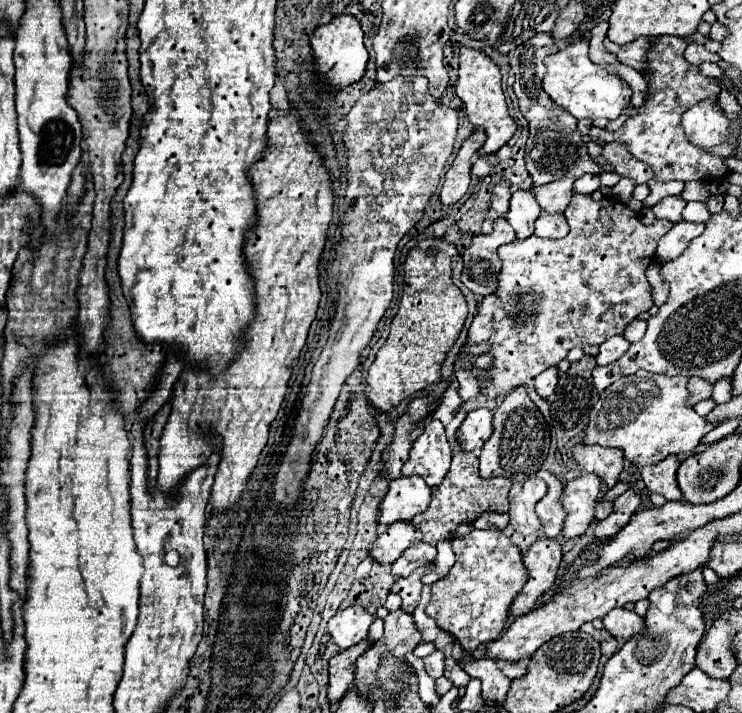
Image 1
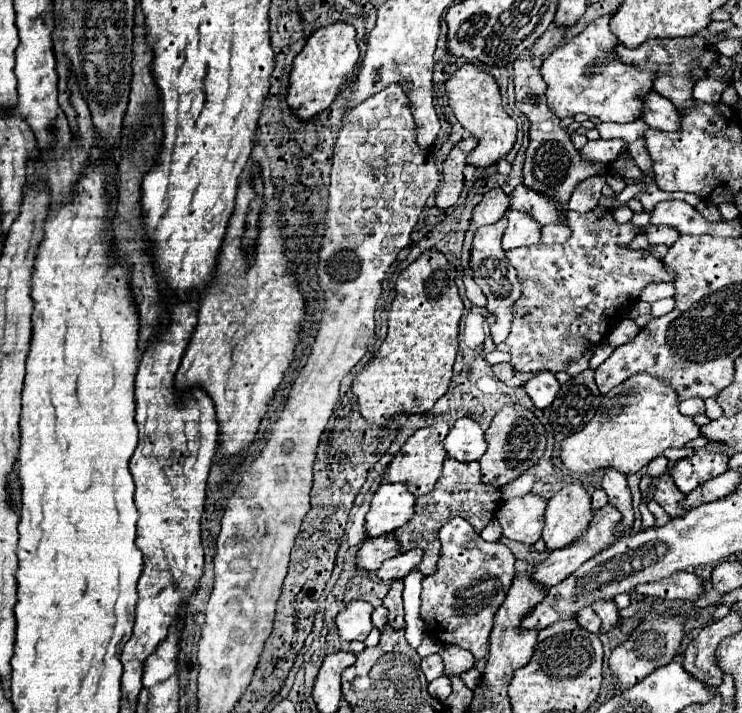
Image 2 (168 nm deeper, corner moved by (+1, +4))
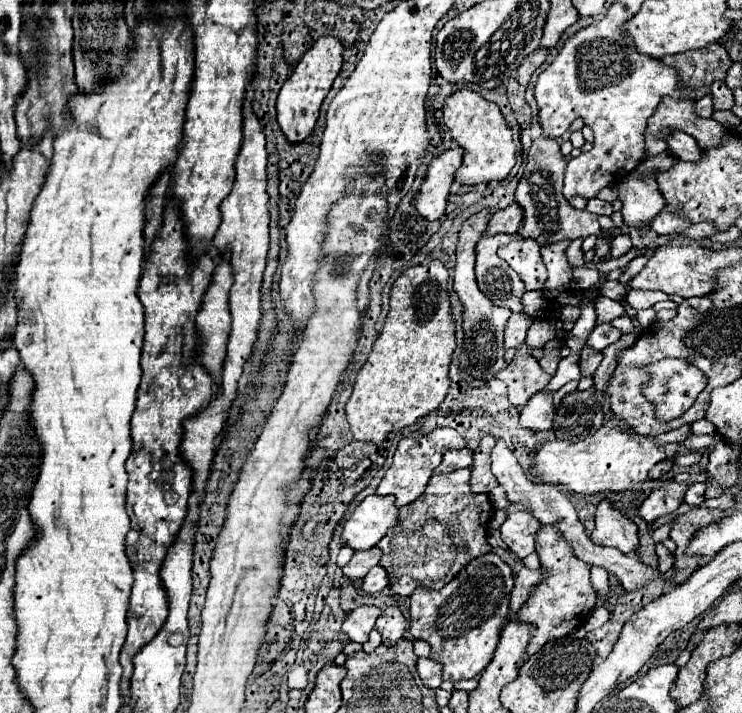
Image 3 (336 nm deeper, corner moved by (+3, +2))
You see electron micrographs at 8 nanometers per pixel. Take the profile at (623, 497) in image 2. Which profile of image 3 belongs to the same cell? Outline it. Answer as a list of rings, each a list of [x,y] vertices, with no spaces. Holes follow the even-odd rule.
[[[603,499],[597,505],[595,531],[591,533],[591,539],[597,545],[609,545],[623,553],[631,553],[639,547],[637,525],[629,521],[629,517],[623,511],[615,509],[609,499]]]

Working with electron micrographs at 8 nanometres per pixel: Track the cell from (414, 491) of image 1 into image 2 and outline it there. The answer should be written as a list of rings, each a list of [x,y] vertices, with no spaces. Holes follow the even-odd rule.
[[[383,483],[371,497],[365,515],[367,537],[381,537],[405,525],[413,517],[415,497],[403,483]]]

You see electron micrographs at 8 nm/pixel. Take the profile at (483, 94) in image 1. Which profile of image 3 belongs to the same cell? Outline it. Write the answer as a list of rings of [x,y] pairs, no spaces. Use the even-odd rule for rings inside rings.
[[[467,85],[457,89],[445,99],[443,105],[443,121],[449,127],[453,139],[465,149],[463,165],[455,173],[455,181],[463,185],[479,185],[491,183],[495,179],[505,179],[515,165],[515,143],[511,127],[501,115],[499,107]]]

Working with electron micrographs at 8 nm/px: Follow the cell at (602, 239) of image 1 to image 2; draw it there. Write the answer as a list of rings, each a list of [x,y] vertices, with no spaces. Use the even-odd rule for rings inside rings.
[[[597,205],[593,211],[587,211],[587,213],[569,211],[569,213],[567,213],[567,225],[569,225],[569,229],[571,229],[571,239],[569,239],[567,243],[563,243],[563,245],[543,245],[543,243],[537,243],[537,245],[533,245],[533,247],[519,247],[519,249],[507,251],[507,259],[511,261],[511,265],[517,269],[519,277],[523,279],[523,295],[521,295],[521,299],[519,299],[519,301],[515,303],[515,307],[513,307],[515,315],[513,315],[511,333],[509,333],[509,337],[507,337],[501,345],[497,345],[497,349],[499,349],[499,351],[507,351],[507,353],[511,355],[511,365],[513,365],[517,371],[523,371],[523,373],[527,373],[527,371],[529,371],[529,373],[539,373],[539,371],[543,371],[543,369],[553,371],[553,373],[565,371],[571,359],[579,359],[585,349],[593,349],[595,345],[599,345],[599,343],[609,335],[611,327],[613,327],[615,323],[619,323],[619,319],[623,317],[625,309],[629,307],[629,301],[635,301],[635,299],[639,297],[639,291],[641,291],[643,287],[647,287],[649,283],[661,283],[661,281],[667,281],[667,283],[669,283],[669,281],[673,281],[673,277],[671,277],[671,273],[665,269],[665,265],[663,265],[659,259],[653,257],[651,253],[647,253],[647,251],[631,251],[631,249],[623,247],[623,245],[627,245],[627,243],[631,241],[631,223],[625,223],[625,225],[615,223],[613,211],[609,211],[607,207],[599,207],[599,205]]]

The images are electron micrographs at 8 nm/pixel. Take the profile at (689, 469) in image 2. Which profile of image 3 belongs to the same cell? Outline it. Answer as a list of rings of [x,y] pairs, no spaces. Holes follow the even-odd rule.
[[[665,481],[659,489],[653,489],[651,495],[647,495],[647,499],[643,501],[639,515],[643,517],[643,521],[651,521],[663,515],[673,513],[681,503],[683,503],[683,495],[687,491],[689,483],[677,483],[677,481]]]

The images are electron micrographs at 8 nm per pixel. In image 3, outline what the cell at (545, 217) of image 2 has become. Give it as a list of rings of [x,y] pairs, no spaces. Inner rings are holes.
[[[513,201],[509,207],[495,211],[491,215],[485,233],[509,233],[509,235],[513,235],[519,231],[521,223],[523,223],[523,209],[517,201]]]

